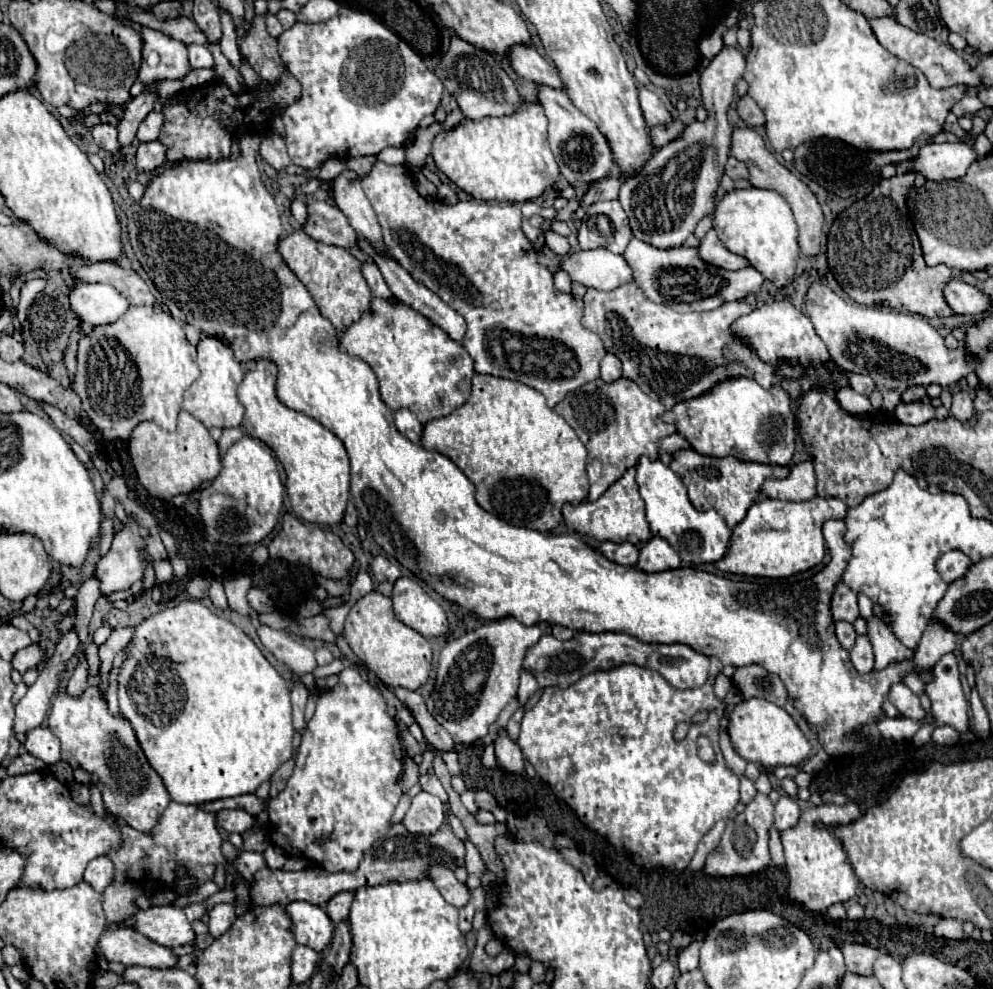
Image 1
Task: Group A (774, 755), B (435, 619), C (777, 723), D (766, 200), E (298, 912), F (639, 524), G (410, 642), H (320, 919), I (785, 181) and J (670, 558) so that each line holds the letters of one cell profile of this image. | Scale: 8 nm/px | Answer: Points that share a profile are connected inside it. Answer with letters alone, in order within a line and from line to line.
A C
B
D
E H
F
G
I
J

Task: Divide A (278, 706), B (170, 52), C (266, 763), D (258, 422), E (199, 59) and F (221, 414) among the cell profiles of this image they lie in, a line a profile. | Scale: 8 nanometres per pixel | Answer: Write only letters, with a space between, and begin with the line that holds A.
A C
B
D
E
F

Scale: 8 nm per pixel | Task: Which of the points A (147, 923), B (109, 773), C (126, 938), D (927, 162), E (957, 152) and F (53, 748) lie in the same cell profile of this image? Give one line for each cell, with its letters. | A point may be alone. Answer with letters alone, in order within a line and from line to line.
A
B
C
D E
F

